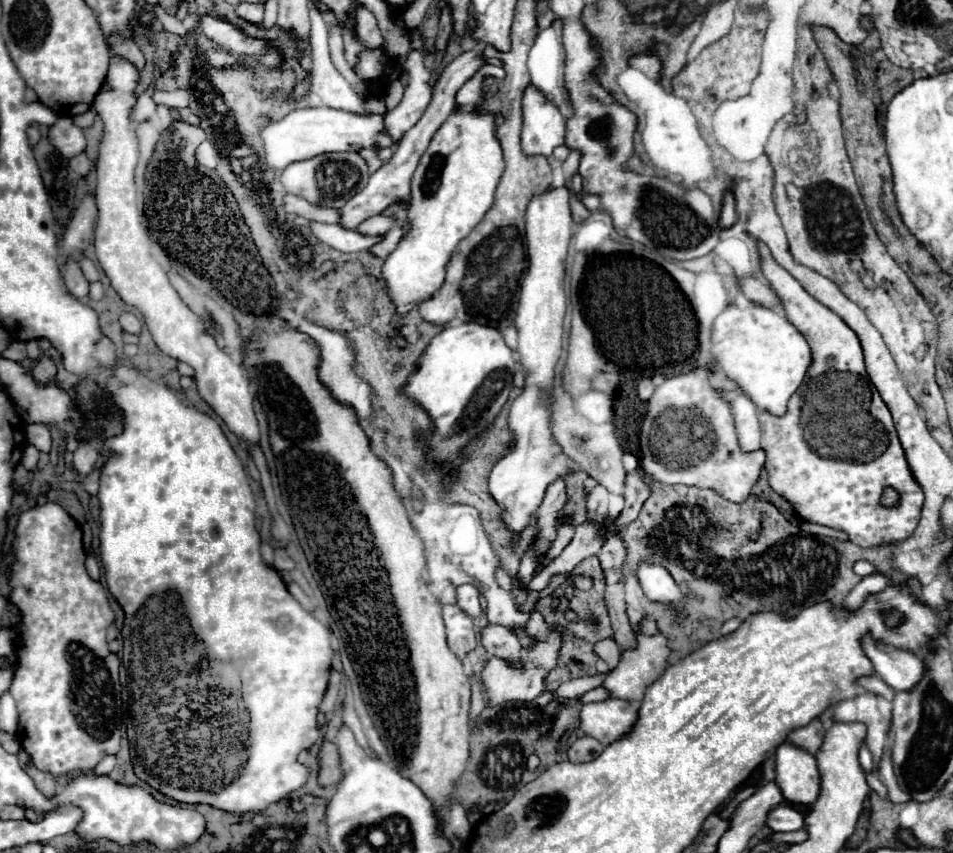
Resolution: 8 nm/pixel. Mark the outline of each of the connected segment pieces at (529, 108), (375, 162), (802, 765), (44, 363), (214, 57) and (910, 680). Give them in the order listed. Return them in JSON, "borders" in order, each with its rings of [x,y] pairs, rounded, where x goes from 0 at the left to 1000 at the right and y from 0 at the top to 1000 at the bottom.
{"borders":[[[[559,98],[549,106],[547,174],[553,183],[578,183],[582,171],[593,166],[593,138],[587,127]]],[[[377,176],[377,181],[379,181],[379,185],[385,190],[385,195],[387,195],[389,204],[391,204],[393,199],[398,199],[398,195],[402,192],[402,190],[400,190],[400,185],[398,185],[391,176]]],[[[822,870],[813,879],[813,919],[830,943],[847,945],[859,933],[857,893],[847,879]]],[[[43,420],[43,424],[35,431],[35,443],[37,443],[37,448],[39,450],[45,450],[49,443],[56,443],[58,441],[58,436],[60,436],[60,429],[58,429],[58,424],[56,422],[51,422],[51,420]]],[[[219,59],[219,61],[215,61],[215,68],[219,70],[219,75],[224,75],[224,77],[228,77],[228,80],[242,77],[242,75],[247,75],[247,73],[249,73],[244,66],[234,63],[234,61],[230,61],[230,59]]],[[[914,743],[903,748],[906,767],[914,774],[916,785],[939,809],[956,809],[969,792],[969,774],[948,760],[935,757],[933,753],[918,750]]]]}

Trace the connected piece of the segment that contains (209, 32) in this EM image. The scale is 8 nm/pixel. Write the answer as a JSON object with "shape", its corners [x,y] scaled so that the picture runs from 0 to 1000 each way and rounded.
{"shape":[[[215,19],[211,23],[209,35],[217,45],[228,49],[232,56],[238,56],[242,63],[263,63],[263,66],[268,63],[268,66],[272,66],[272,70],[278,77],[293,77],[293,73],[295,73],[295,63],[291,59],[280,56],[280,52],[276,47],[259,45],[253,35],[249,35],[240,26],[228,23],[224,19]]]}

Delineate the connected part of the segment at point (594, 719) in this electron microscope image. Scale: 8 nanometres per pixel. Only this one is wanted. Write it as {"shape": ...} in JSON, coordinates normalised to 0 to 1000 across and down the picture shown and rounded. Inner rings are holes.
{"shape":[[[637,818],[633,823],[612,825],[608,835],[608,853],[633,870],[635,875],[658,860],[668,844],[668,832],[650,818]]]}

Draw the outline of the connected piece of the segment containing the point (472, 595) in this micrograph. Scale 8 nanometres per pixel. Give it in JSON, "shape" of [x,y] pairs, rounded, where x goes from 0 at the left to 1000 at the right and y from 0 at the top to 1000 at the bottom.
{"shape":[[[488,685],[480,689],[480,710],[494,725],[505,720],[503,710],[503,692],[496,685]]]}

